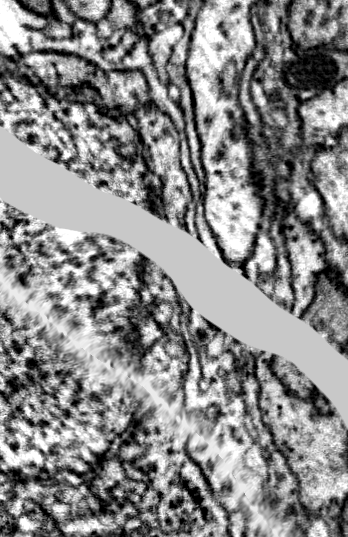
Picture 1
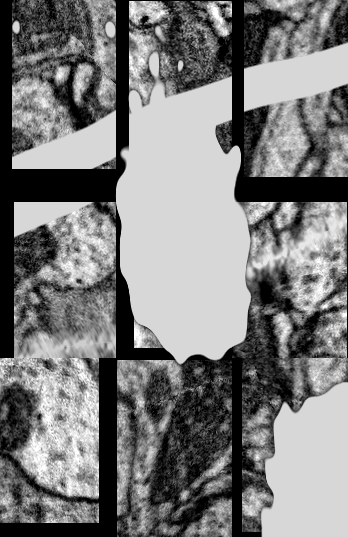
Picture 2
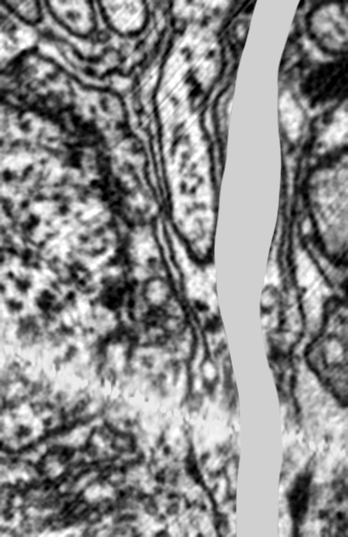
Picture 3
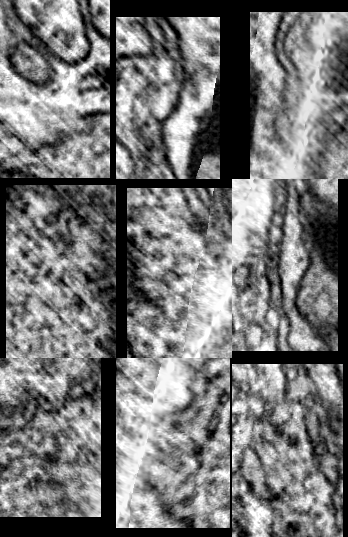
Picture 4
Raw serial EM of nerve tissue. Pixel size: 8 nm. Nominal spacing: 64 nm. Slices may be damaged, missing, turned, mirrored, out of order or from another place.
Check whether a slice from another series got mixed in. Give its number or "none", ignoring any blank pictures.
2

